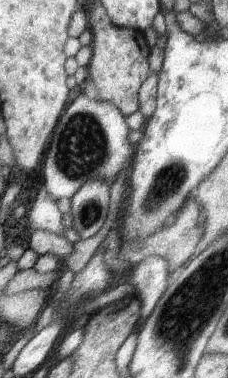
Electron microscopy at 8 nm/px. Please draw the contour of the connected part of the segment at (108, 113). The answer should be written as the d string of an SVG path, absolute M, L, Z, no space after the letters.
M84 91L80 93L58 119L53 139L46 150L42 176L48 194L58 201L74 196L86 182L116 178L134 154L134 146L128 140L128 134L130 127L117 105L98 99L91 100Z

